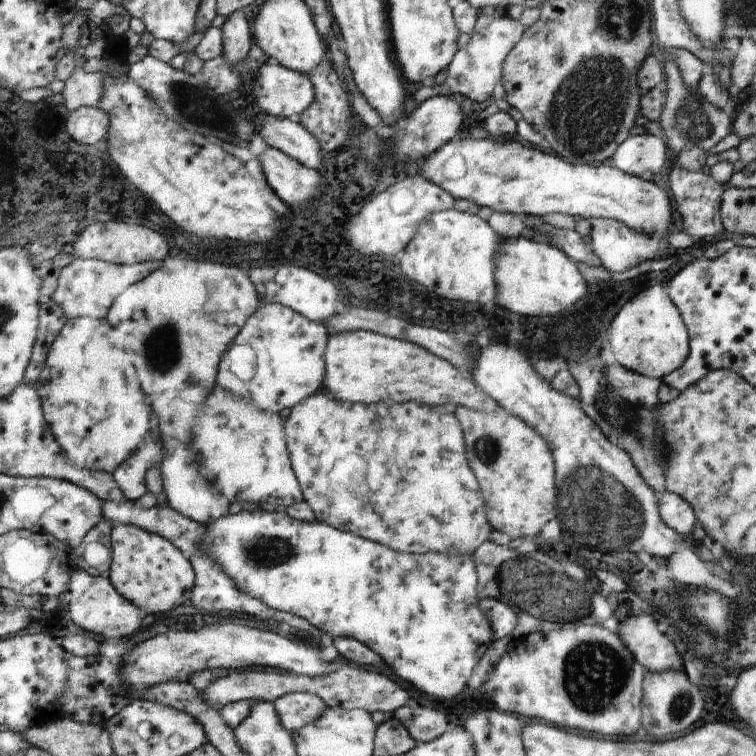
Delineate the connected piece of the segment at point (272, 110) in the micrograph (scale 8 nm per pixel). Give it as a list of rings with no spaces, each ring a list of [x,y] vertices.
[[[266,61],[256,72],[252,94],[258,108],[264,110],[270,118],[280,117],[298,123],[300,114],[314,102],[314,87],[308,74],[286,68],[275,61]]]

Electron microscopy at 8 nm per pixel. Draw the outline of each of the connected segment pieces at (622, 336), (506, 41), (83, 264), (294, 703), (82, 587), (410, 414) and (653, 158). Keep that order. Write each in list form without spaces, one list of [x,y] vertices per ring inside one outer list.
[[[660,285],[645,288],[628,301],[606,333],[606,340],[610,343],[618,364],[653,379],[661,379],[683,366],[688,358],[689,338],[678,307]]]
[[[491,10],[481,11],[477,17],[470,40],[455,55],[451,66],[448,67],[443,87],[421,87],[413,94],[416,106],[434,95],[462,94],[474,102],[482,102],[492,94],[494,86],[500,82],[500,78],[503,78],[502,62],[506,62],[508,54],[519,44],[525,28],[520,21],[511,20],[507,14],[501,18],[495,18],[490,13]]]
[[[76,258],[70,266],[64,268],[59,287],[52,297],[70,319],[88,315],[95,319],[106,319],[109,306],[128,286],[146,278],[148,274],[160,268],[160,261],[146,261],[135,265],[117,265],[100,259]]]
[[[288,693],[275,701],[276,712],[289,733],[299,731],[313,720],[322,716],[328,706],[319,696],[312,693]]]
[[[77,568],[71,578],[71,618],[82,629],[101,634],[105,639],[130,636],[140,625],[140,609],[125,598],[108,577],[92,576],[82,568]]]
[[[314,394],[295,404],[292,412],[284,424],[284,434],[286,434],[286,444],[292,470],[297,481],[302,486],[304,500],[310,505],[316,520],[321,523],[331,525],[332,528],[348,531],[352,534],[364,537],[365,539],[376,540],[378,544],[384,544],[392,550],[400,552],[438,553],[450,556],[466,556],[476,552],[488,538],[490,538],[490,524],[486,520],[487,508],[482,496],[480,486],[468,466],[465,455],[464,436],[460,423],[452,407],[428,406],[415,402],[399,403],[394,400],[381,400],[372,404],[351,403],[350,401],[339,401],[338,399],[328,399],[324,394]]]
[[[647,132],[631,136],[612,155],[614,167],[632,176],[648,180],[660,172],[666,160],[667,144]]]

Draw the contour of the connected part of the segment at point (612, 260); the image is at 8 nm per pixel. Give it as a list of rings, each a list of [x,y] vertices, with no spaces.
[[[602,217],[590,218],[589,221],[591,222],[589,244],[600,264],[609,272],[624,272],[648,258],[653,258],[656,250],[661,248],[661,242],[658,242],[656,237],[640,234],[620,221]]]

